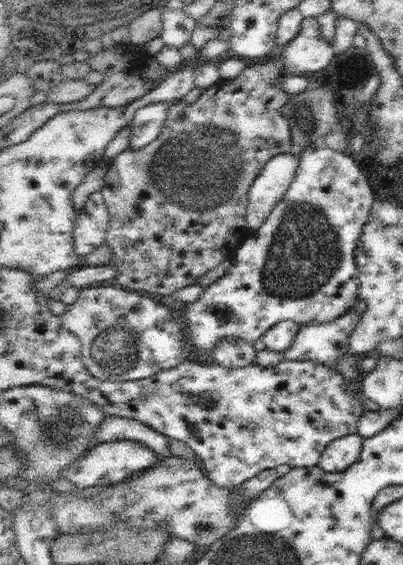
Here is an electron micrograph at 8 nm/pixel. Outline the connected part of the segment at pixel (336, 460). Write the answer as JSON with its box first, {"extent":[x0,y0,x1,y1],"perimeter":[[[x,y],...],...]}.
{"extent":[320,432,365,472],"perimeter":[[[359,432],[339,438],[326,449],[320,466],[332,472],[346,471],[360,461],[364,442],[365,438]]]}

